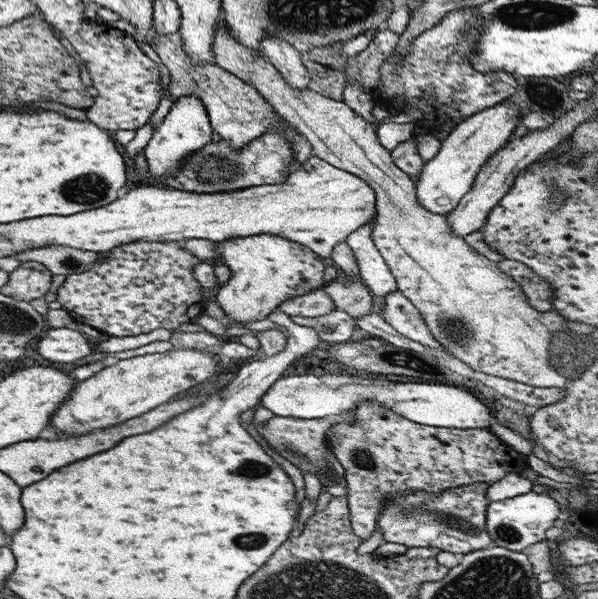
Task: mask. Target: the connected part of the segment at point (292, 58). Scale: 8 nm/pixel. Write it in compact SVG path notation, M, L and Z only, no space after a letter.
M269 36L260 39L259 46L266 61L280 73L282 79L292 89L307 88L308 74L301 64L301 53L296 51L292 45L288 45L288 41Z

